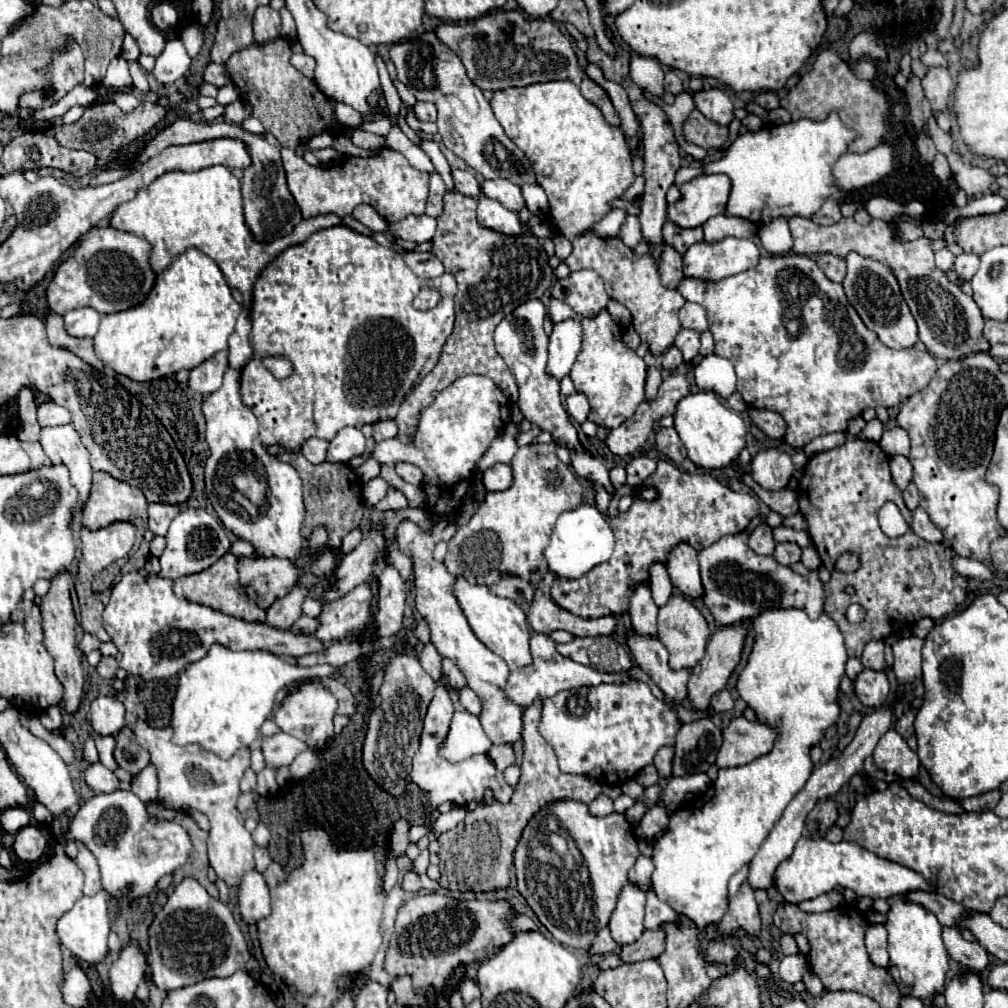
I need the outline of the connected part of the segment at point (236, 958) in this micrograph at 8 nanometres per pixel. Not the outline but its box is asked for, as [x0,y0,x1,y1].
[149,878,249,990]

